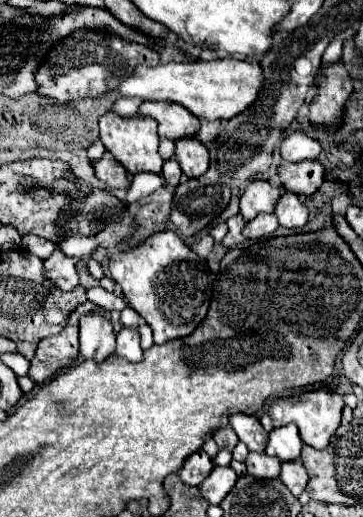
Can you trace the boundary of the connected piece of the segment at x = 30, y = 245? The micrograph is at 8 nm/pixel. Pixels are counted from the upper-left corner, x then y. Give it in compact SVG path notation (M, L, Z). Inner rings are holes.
M23 234L21 236L21 246L29 252L33 252L35 256L39 256L41 260L45 260L53 250L55 250L55 244L45 240L45 238L39 238L35 234Z

